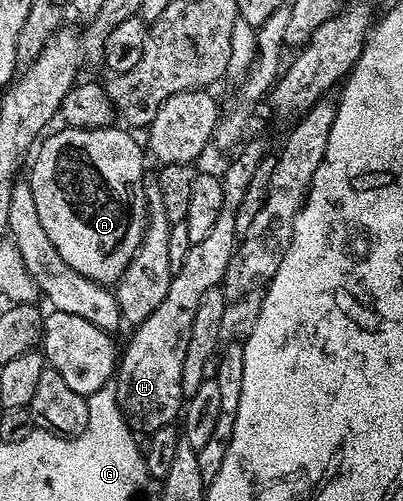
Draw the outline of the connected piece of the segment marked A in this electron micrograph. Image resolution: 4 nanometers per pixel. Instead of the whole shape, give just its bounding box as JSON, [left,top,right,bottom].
[28,128,148,287]

